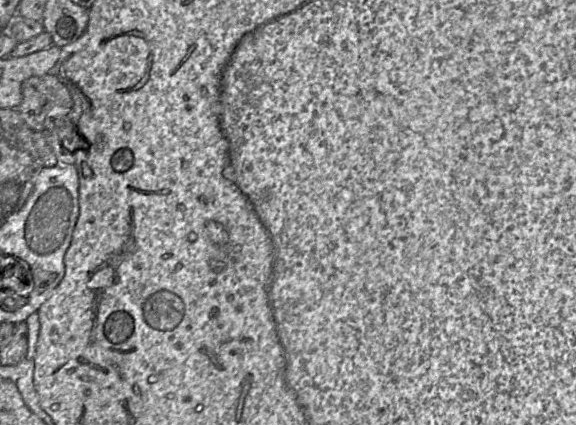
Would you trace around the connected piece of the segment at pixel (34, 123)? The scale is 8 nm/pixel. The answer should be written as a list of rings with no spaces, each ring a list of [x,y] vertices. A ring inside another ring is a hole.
[[[52,73],[25,79],[21,89],[22,100],[16,110],[33,131],[44,131],[50,125],[50,121],[67,116],[73,108],[69,88]]]

